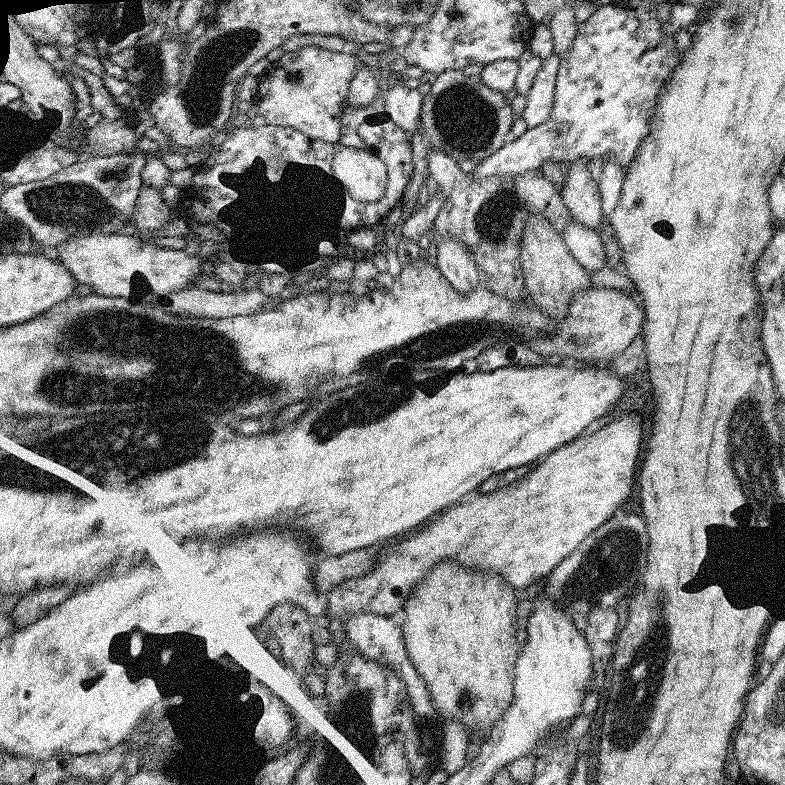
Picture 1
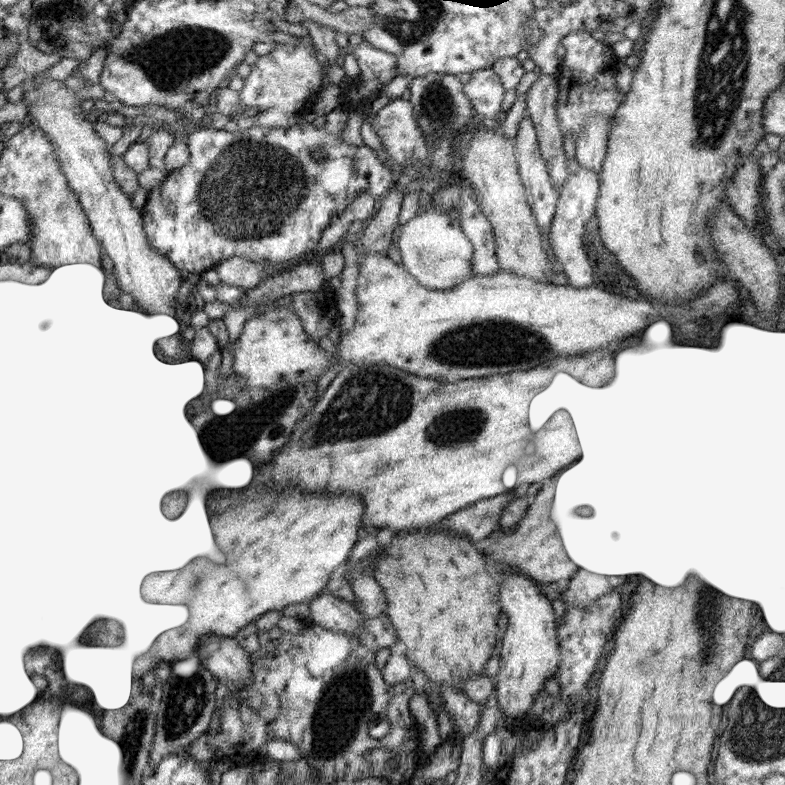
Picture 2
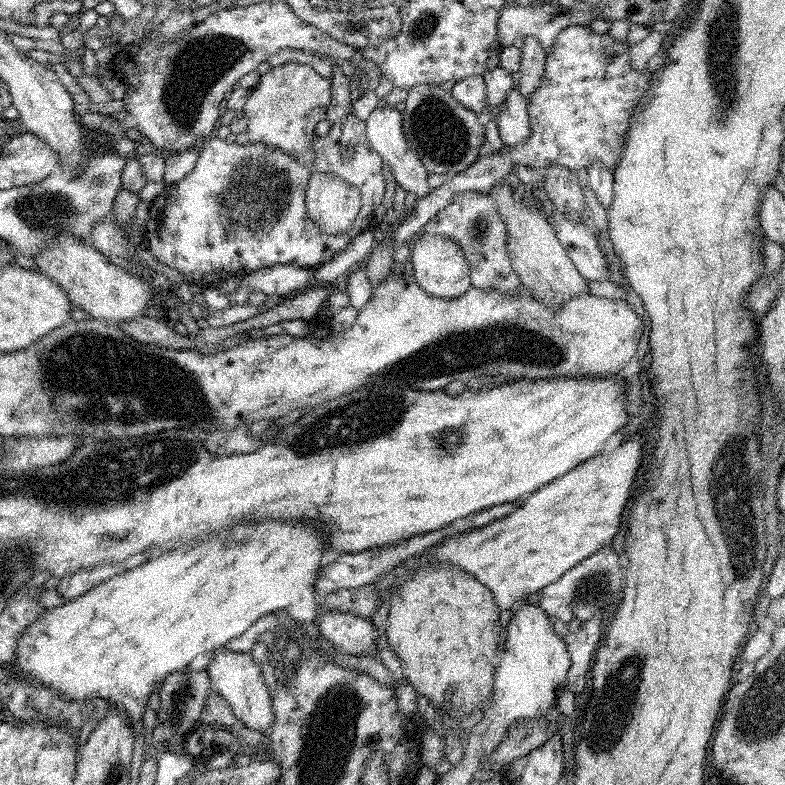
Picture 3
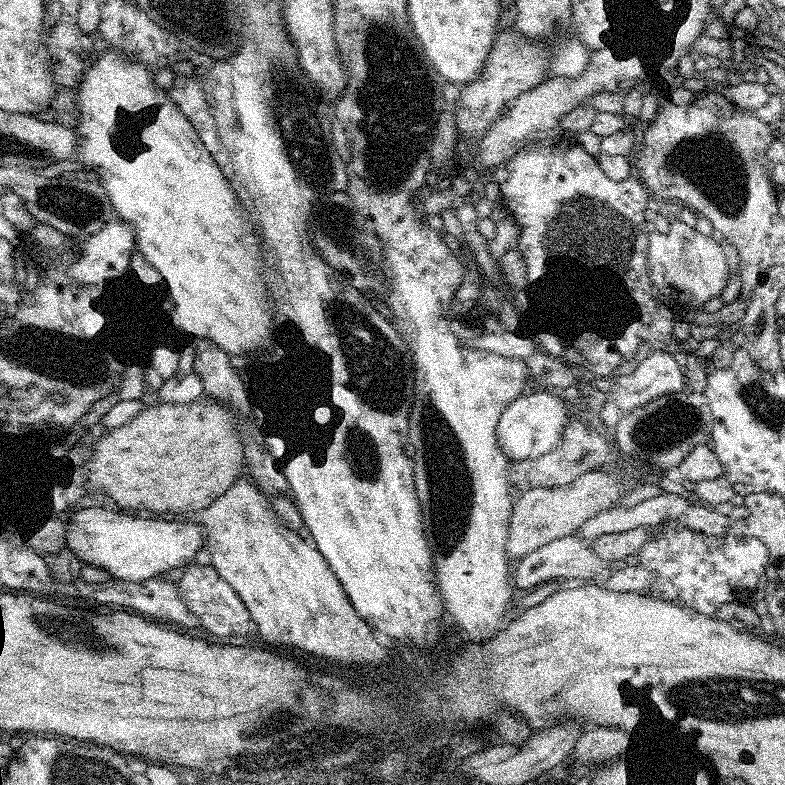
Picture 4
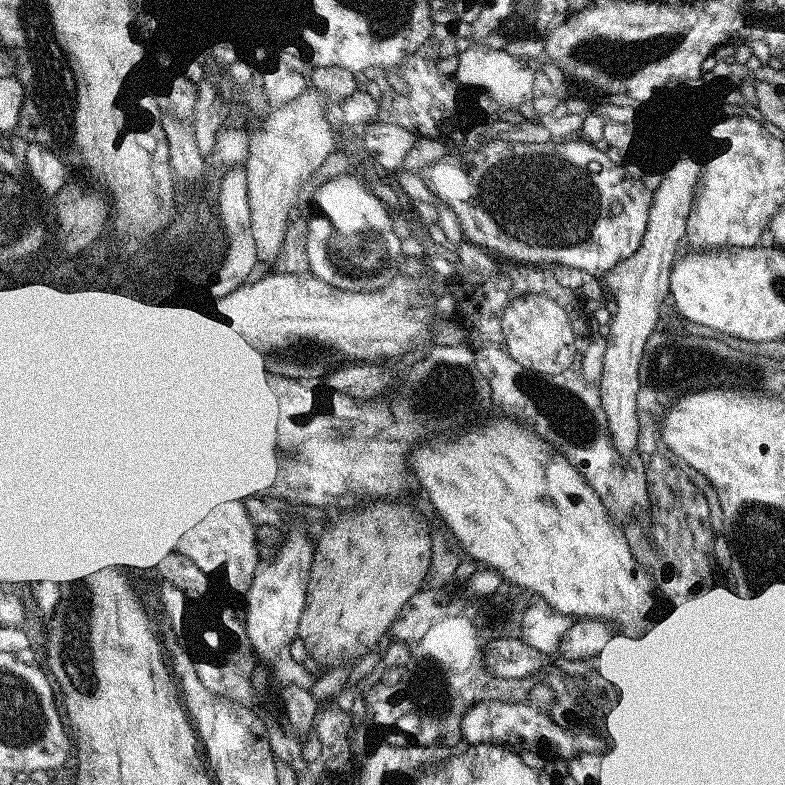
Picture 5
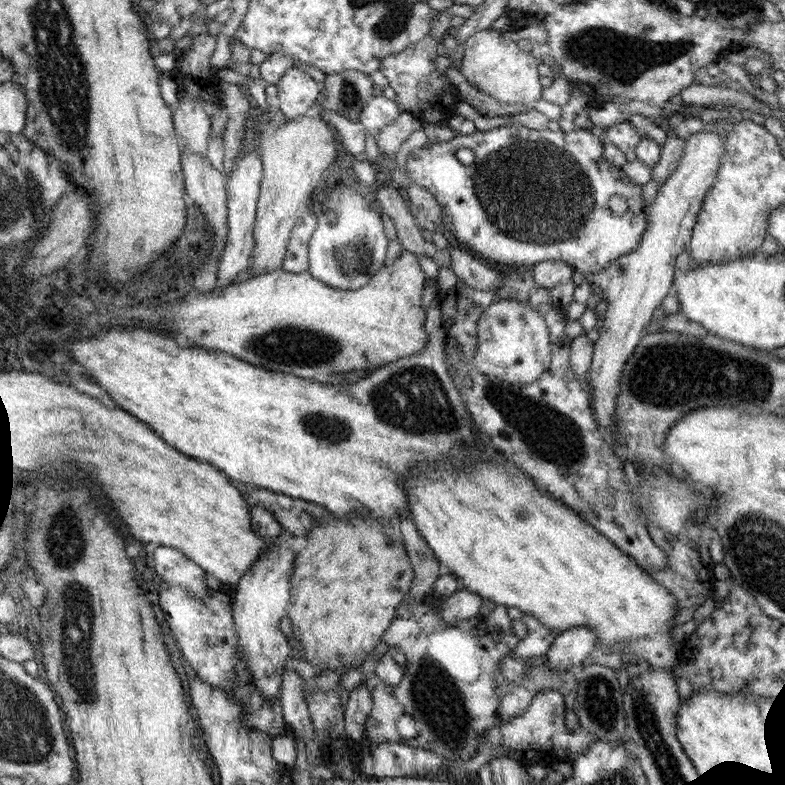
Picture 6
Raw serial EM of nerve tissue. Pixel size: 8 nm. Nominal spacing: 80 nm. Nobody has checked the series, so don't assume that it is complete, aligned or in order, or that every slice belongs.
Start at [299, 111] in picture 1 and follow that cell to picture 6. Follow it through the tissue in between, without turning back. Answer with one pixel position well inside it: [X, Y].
[495, 66]

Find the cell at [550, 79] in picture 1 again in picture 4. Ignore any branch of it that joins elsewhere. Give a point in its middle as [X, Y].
[652, 513]

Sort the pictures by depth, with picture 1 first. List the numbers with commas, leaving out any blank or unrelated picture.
1, 3, 4, 2, 6, 5

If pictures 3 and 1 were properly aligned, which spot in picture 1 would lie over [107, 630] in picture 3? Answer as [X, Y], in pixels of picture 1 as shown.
[68, 668]

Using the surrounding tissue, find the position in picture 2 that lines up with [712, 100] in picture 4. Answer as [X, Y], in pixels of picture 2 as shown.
[118, 57]

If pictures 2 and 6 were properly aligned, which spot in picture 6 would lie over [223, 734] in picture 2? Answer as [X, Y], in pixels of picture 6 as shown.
[561, 734]

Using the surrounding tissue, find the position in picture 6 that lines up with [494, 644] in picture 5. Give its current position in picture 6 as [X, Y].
[495, 658]

